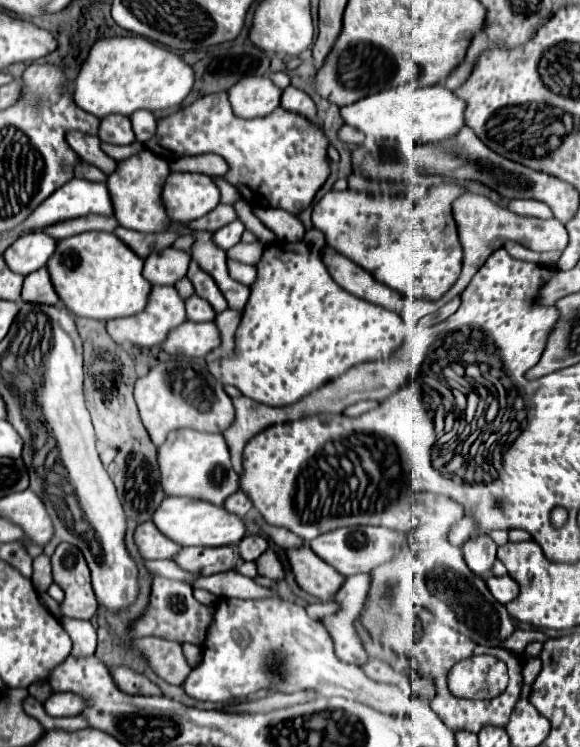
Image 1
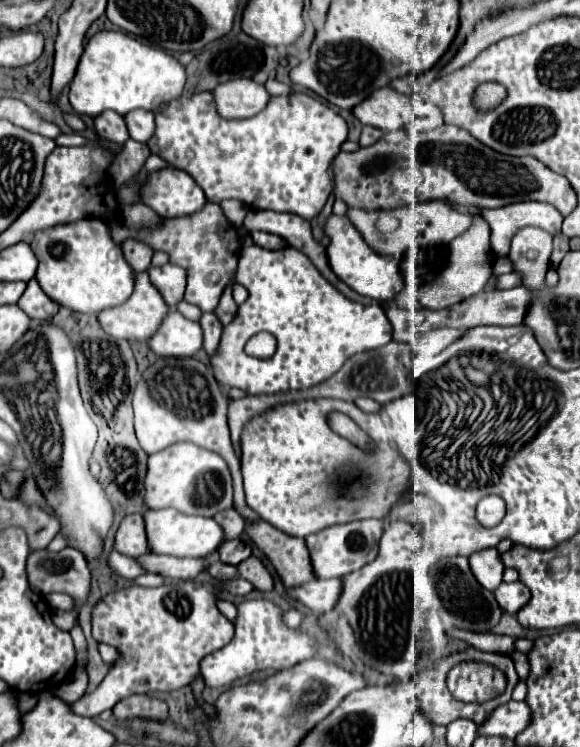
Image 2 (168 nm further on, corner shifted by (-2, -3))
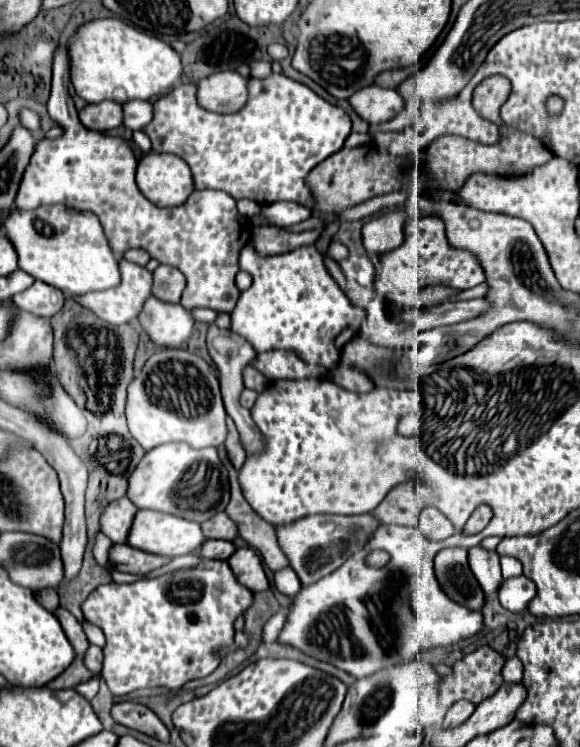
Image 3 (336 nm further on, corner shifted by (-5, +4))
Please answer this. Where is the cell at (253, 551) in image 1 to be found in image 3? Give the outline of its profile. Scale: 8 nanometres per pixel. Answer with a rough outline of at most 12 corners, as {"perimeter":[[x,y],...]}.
{"perimeter":[[209,539],[199,555],[205,559],[229,559],[235,545],[223,539]]}

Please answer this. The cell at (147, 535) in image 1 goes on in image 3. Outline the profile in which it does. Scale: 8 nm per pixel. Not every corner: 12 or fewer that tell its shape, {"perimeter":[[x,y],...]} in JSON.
{"perimeter":[[127,497],[107,505],[101,531],[127,543],[137,507]]}

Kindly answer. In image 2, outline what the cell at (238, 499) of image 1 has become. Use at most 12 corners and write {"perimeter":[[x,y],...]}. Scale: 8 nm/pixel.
{"perimeter":[[234,508],[218,512],[214,520],[226,540],[244,532],[244,518]]}

